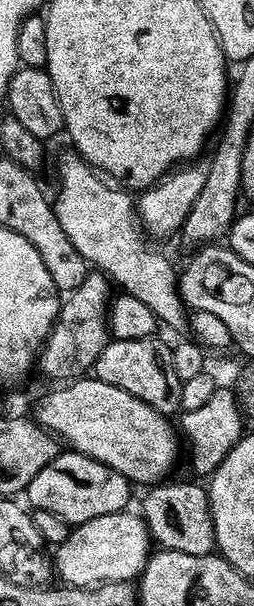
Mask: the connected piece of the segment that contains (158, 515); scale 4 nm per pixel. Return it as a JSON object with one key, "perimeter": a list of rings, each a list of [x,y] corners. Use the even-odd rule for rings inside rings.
{"perimeter":[[[173,481],[157,483],[148,490],[141,501],[140,516],[145,518],[150,538],[158,541],[161,549],[183,551],[183,555],[210,555],[217,540],[211,519],[209,495],[204,484],[193,481]],[[201,484],[201,485],[196,485]]]}

